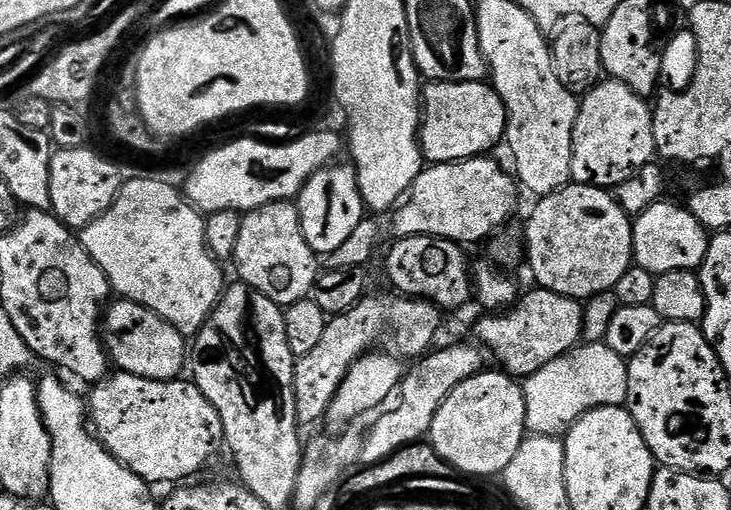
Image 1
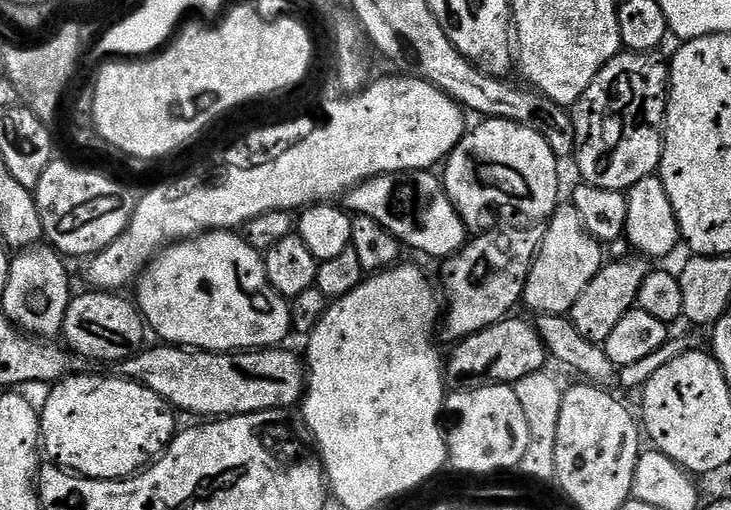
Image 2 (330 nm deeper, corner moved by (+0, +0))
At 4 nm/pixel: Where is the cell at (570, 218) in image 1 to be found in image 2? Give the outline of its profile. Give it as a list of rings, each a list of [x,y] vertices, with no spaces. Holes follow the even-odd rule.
[[[568,202],[557,207],[546,227],[540,238],[540,249],[536,251],[536,261],[532,264],[524,287],[522,304],[523,307],[528,307],[532,314],[563,316],[571,313],[582,290],[586,290],[586,286],[590,286],[590,282],[600,273],[602,244],[589,234],[582,218],[578,218],[578,210]]]

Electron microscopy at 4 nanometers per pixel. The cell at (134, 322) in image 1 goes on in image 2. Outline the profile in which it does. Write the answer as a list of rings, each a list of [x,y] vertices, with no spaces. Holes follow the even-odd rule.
[[[92,294],[96,296],[73,295],[72,302],[66,310],[63,338],[72,343],[73,353],[87,356],[89,361],[112,360],[119,362],[135,356],[145,347],[144,330],[146,324],[138,318],[135,303],[123,300],[120,294]],[[137,316],[137,320],[136,320]]]

